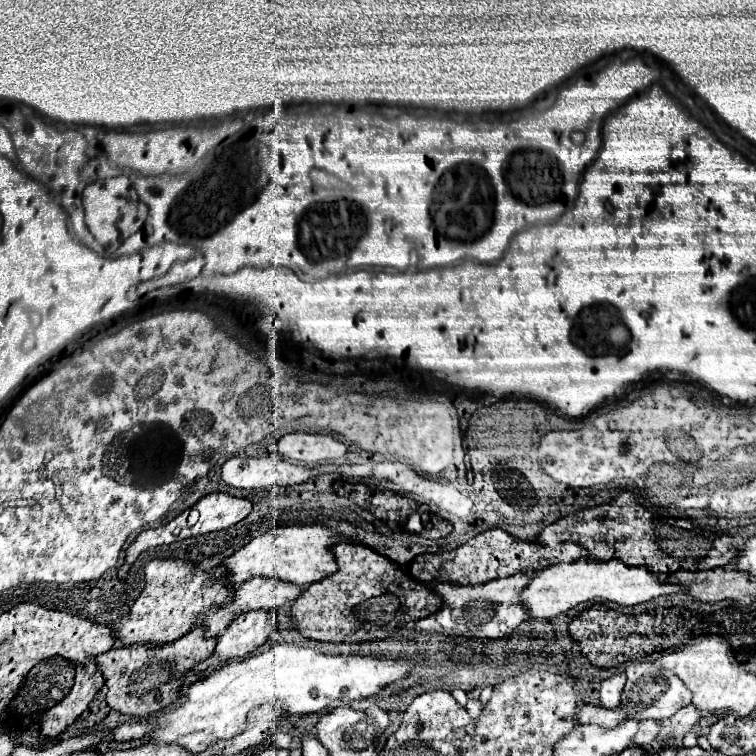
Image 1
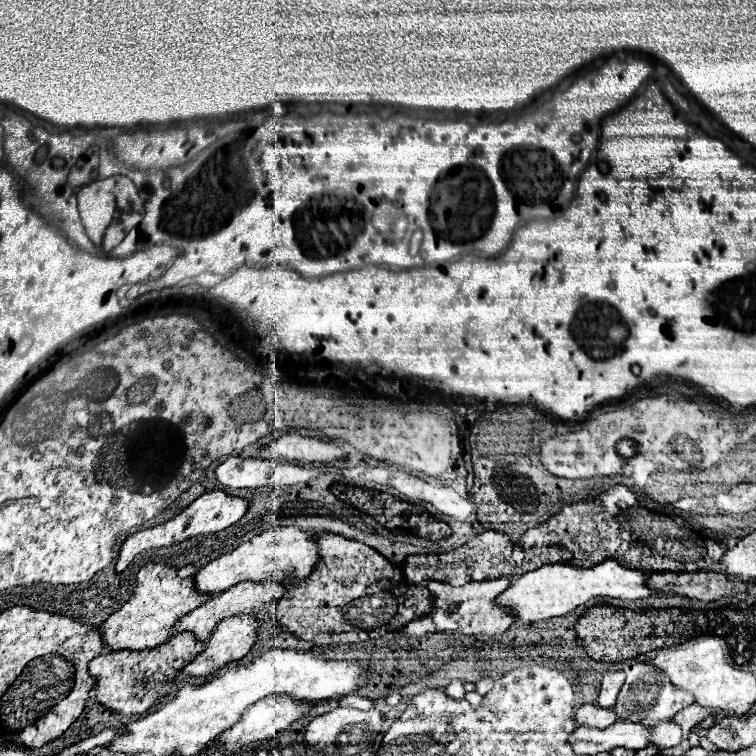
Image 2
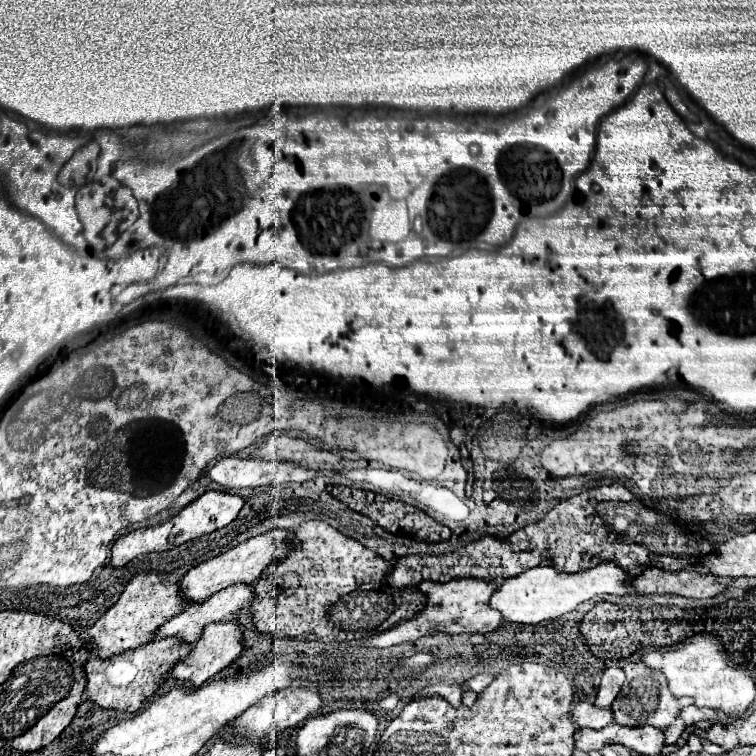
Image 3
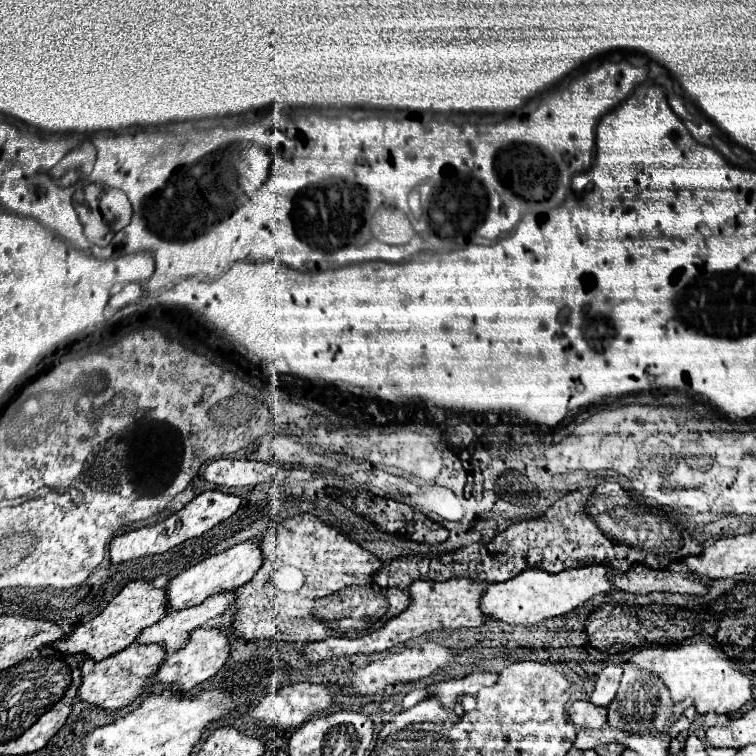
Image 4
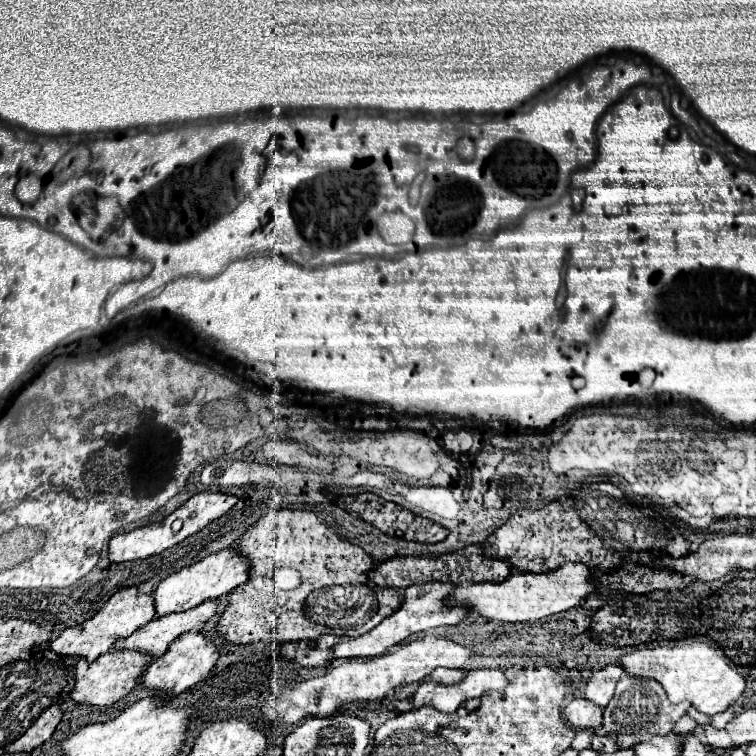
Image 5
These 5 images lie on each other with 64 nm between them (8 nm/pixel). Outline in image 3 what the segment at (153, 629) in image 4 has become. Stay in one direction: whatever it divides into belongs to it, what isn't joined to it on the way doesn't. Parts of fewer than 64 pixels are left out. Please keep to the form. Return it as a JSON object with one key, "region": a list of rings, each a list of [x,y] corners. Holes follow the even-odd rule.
{"region":[[[234,584],[228,586],[216,594],[212,594],[208,600],[200,604],[190,604],[180,614],[172,616],[172,620],[164,622],[154,638],[176,638],[184,644],[192,644],[200,638],[200,632],[206,624],[218,622],[226,616],[232,616],[236,612],[246,612],[252,600],[252,588],[246,584]]]}

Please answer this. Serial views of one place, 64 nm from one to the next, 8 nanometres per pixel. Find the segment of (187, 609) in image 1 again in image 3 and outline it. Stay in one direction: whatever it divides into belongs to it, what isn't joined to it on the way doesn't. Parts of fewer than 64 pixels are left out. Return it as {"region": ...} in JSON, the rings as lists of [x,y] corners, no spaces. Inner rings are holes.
{"region":[[[154,572],[138,574],[130,580],[130,584],[126,586],[118,602],[102,618],[98,618],[90,628],[82,630],[80,636],[88,644],[92,644],[94,654],[98,658],[108,658],[112,654],[120,654],[124,650],[132,650],[136,646],[146,644],[148,640],[152,640],[152,632],[156,632],[156,628],[164,624],[164,620],[170,620],[176,612],[184,610],[186,606],[188,602],[180,600],[176,594],[176,584],[172,582],[162,584],[160,576]]]}

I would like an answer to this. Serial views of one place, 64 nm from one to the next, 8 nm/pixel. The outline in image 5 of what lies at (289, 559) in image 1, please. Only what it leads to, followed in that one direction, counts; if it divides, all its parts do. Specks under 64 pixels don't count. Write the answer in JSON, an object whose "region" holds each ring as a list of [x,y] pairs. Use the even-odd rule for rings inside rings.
{"region":[[[226,548],[222,552],[210,554],[210,556],[202,558],[200,562],[186,566],[180,572],[176,572],[174,576],[168,576],[166,580],[158,582],[158,586],[152,590],[156,616],[160,618],[160,616],[166,616],[172,612],[184,612],[184,610],[196,608],[198,604],[202,604],[206,600],[216,600],[246,580],[248,580],[248,562],[242,556],[238,556],[234,550]]]}

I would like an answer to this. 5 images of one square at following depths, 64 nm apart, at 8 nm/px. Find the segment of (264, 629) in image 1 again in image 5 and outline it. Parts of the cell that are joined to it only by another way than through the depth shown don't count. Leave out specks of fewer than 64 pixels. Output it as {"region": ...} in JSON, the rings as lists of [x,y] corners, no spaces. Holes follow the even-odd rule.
{"region":[[[188,632],[180,638],[176,638],[164,656],[156,658],[154,662],[150,662],[144,668],[144,672],[140,676],[140,686],[148,688],[152,692],[164,692],[168,696],[176,696],[176,694],[184,692],[186,688],[194,686],[196,682],[200,682],[202,678],[206,678],[210,674],[216,658],[218,658],[218,648],[204,634]]]}

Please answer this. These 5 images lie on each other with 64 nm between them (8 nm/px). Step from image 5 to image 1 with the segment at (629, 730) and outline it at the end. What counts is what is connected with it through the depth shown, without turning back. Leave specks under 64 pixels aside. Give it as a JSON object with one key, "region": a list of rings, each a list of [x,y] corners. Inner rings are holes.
{"region":[[[626,662],[626,686],[622,690],[622,710],[628,718],[632,720],[666,720],[672,714],[676,714],[676,710],[688,706],[692,702],[692,692],[688,692],[688,688],[684,688],[684,684],[668,670],[660,668],[660,664],[656,662]]]}

